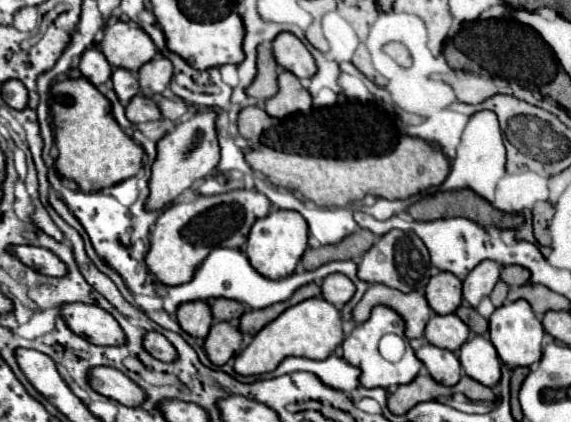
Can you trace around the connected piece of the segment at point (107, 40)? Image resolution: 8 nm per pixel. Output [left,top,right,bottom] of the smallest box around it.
[100,22,156,72]

